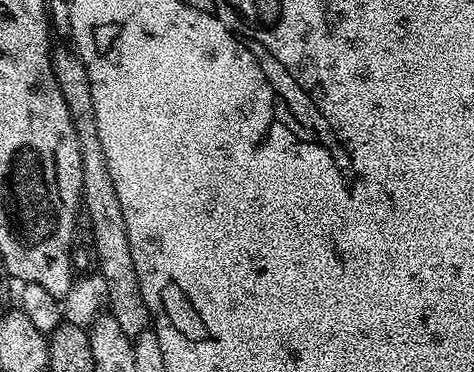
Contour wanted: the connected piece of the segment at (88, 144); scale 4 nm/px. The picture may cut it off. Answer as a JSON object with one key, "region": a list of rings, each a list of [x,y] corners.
{"region":[[[68,46],[53,47],[52,69],[54,78],[58,78],[58,90],[62,90],[62,98],[66,98],[66,110],[70,110],[74,134],[78,134],[78,150],[82,154],[82,208],[93,226],[98,272],[106,280],[109,290],[106,308],[114,322],[122,326],[122,334],[139,338],[147,328],[149,331],[150,313],[142,298],[134,254],[130,254],[130,238],[126,234],[126,218],[122,218],[122,202],[118,202],[114,178],[110,178],[110,166],[106,166],[106,154],[102,151],[102,138],[98,138],[98,118],[94,118],[94,94],[90,90],[90,78],[84,63]]]}

